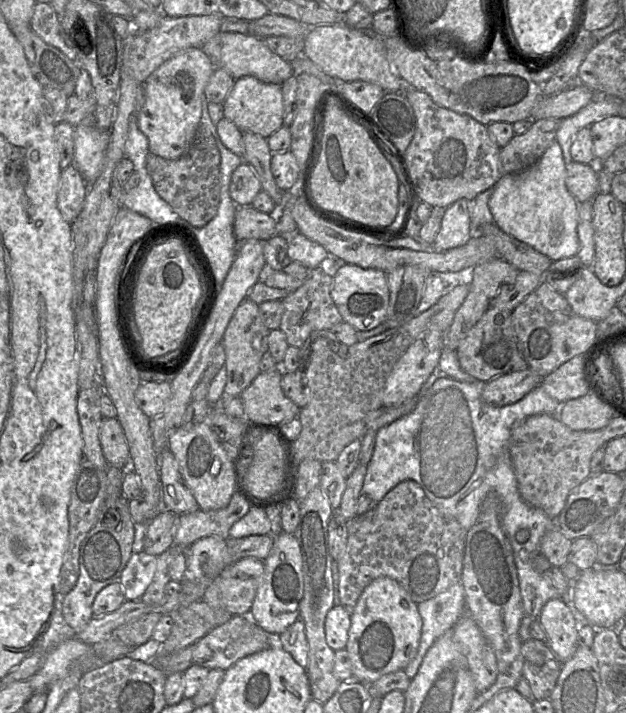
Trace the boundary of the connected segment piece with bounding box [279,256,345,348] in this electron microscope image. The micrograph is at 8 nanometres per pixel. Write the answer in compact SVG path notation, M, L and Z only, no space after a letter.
M329 256L315 269L308 269L297 261L292 261L288 266L282 268L282 271L289 275L297 271L302 272L301 275L307 276L298 289L282 299L284 311L279 329L285 333L288 345L300 348L314 330L329 330L335 324L343 322L343 318L331 297L333 270L338 263L345 262L337 261Z

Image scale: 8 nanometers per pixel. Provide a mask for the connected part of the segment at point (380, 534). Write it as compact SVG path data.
M412 480L399 483L372 509L347 521L347 530L346 549L337 564L341 606L349 614L353 613L363 590L379 577L397 581L416 604L427 601L461 582L467 531L455 518L435 506L423 489Z

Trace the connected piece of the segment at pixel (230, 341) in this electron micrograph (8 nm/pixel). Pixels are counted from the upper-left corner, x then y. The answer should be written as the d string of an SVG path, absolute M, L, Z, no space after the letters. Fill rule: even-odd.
M245 298L235 310L221 341L226 354L224 365L227 370L227 381L222 397L217 402L220 407L225 399L239 397L261 372L259 364L263 354L268 351L269 332L260 316L258 304Z

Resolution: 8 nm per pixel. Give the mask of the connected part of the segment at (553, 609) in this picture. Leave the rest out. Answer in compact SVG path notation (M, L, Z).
M561 598L546 602L538 620L547 635L547 644L563 664L573 657L578 647L579 624L569 604Z

